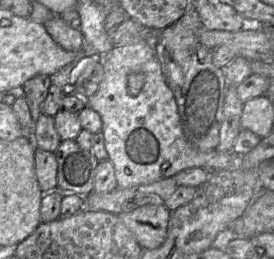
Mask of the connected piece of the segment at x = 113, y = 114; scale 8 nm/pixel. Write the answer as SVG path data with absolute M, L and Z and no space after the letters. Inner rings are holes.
M151 40L114 46L103 55L103 66L104 75L97 91L85 100L86 106L101 116L105 149L114 165L118 187L149 184L173 177L191 167L202 167L209 171L244 168L243 156L233 150L201 151L187 141L174 95L164 81ZM131 71L141 71L145 75L145 83L136 95L130 94L127 86L127 76Z

